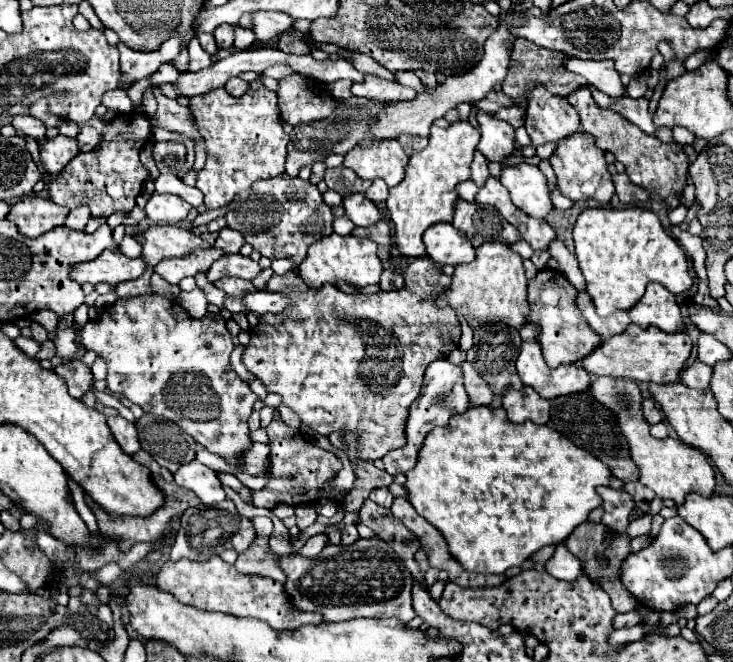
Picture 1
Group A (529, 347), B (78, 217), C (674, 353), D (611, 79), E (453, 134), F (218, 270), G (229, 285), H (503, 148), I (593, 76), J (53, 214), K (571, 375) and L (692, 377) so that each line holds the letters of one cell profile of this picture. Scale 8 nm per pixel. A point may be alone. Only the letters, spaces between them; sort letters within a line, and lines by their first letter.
A K
B
C
D I
E
F
G
H
J
L

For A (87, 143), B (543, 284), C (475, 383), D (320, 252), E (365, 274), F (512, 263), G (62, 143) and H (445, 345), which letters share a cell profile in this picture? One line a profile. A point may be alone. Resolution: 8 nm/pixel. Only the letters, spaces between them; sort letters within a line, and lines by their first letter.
A
B
C
D E
F
G
H

